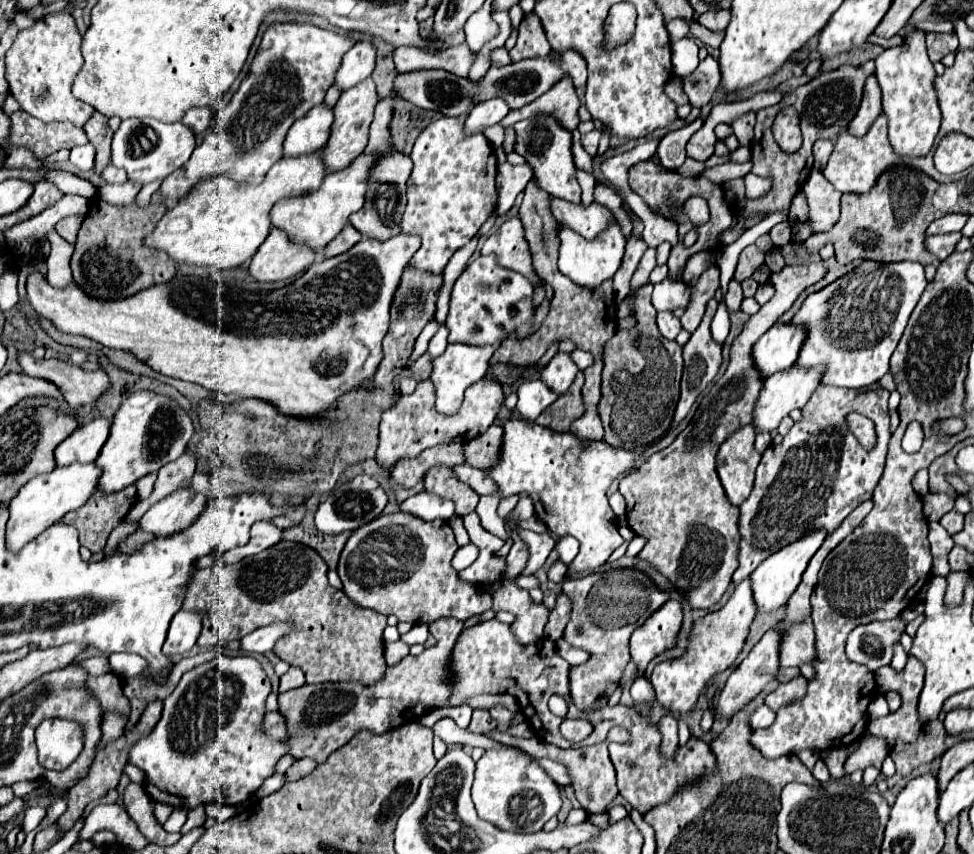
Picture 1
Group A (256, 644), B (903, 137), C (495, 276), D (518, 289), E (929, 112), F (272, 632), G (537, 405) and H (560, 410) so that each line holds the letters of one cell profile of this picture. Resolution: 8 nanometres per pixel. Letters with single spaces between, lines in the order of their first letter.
A F
B E
C D
G
H

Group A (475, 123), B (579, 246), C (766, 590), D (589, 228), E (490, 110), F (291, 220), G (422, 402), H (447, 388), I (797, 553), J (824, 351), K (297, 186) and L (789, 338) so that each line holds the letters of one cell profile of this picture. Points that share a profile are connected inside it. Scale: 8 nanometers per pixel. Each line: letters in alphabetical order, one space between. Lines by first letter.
A E
B
C I
D
F
G
H
J
K
L

